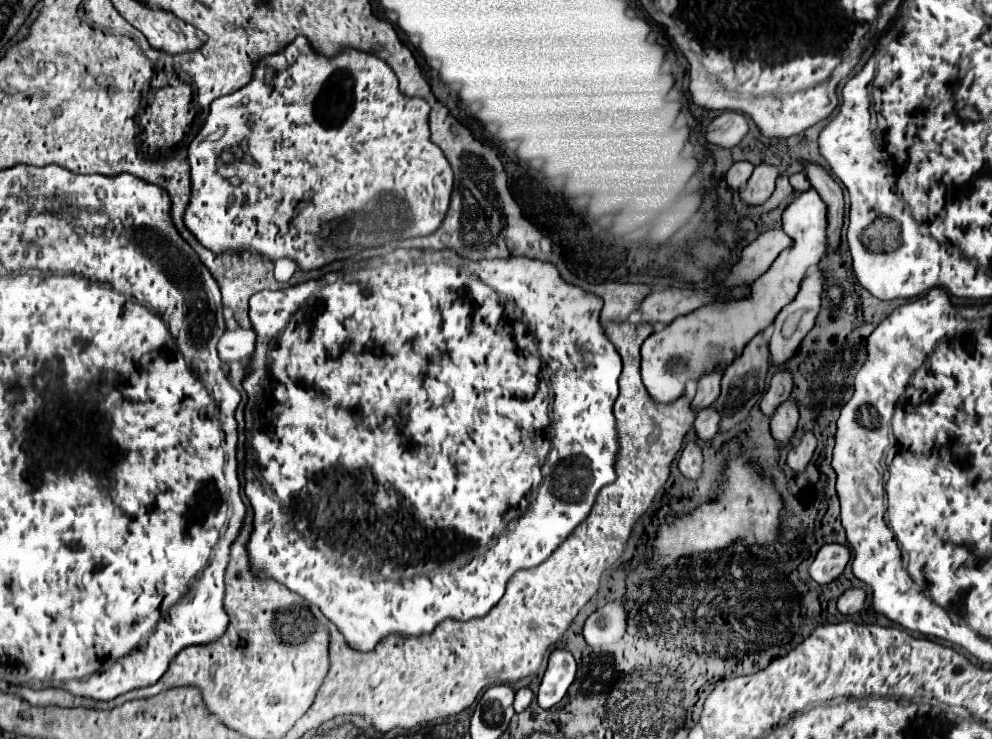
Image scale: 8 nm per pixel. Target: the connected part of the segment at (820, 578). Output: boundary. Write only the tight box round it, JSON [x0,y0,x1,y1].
[810,544,850,584]

